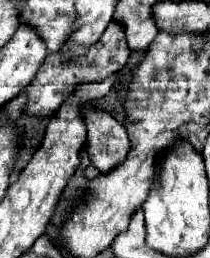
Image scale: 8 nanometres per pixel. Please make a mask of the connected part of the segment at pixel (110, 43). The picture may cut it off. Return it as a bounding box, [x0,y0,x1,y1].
[25,21,131,115]

